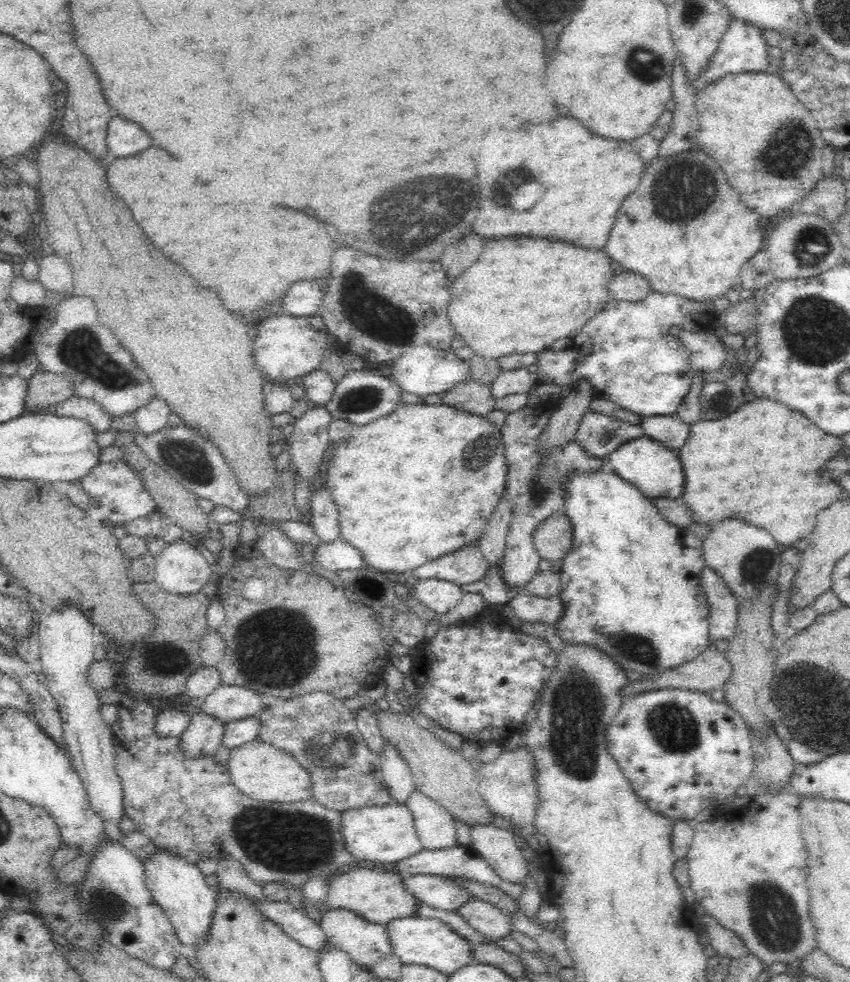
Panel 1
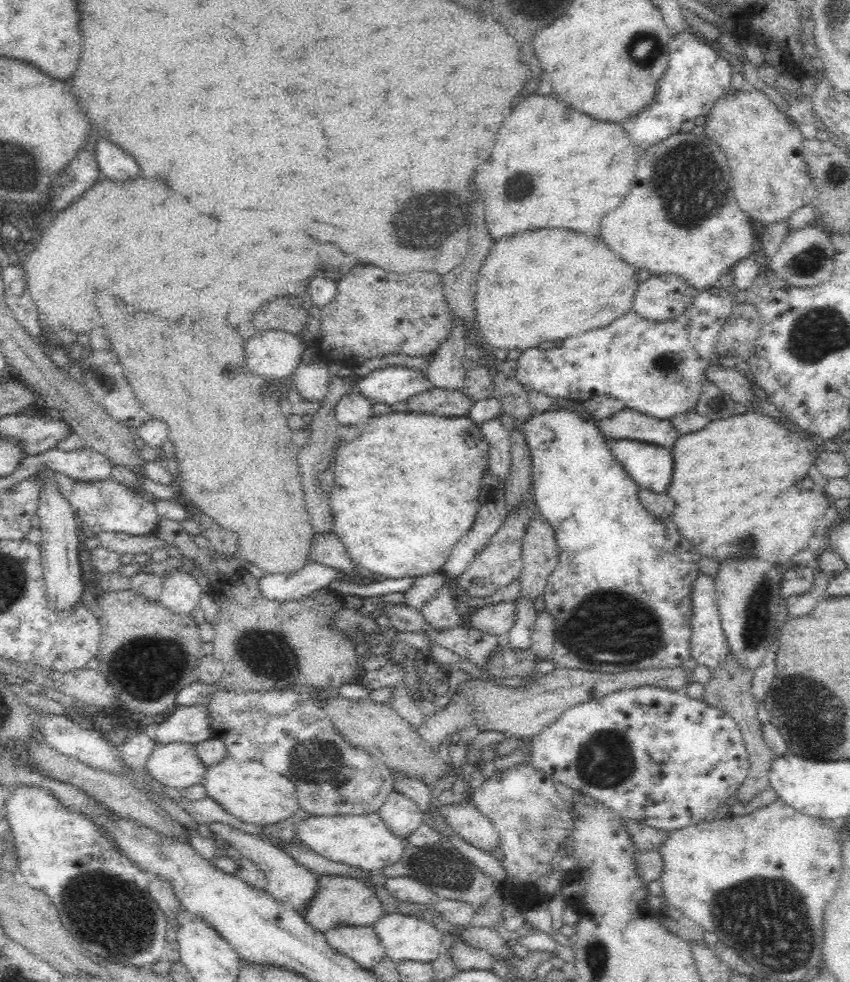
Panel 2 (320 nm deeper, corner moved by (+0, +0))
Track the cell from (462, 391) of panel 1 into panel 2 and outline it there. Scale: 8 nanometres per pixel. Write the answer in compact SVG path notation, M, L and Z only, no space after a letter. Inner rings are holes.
M434 386L410 396L405 402L408 413L430 413L447 417L464 417L473 404L464 390L446 390Z

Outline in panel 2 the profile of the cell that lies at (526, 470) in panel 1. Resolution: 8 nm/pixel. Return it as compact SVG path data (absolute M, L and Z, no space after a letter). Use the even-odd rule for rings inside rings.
M518 597L517 614L514 626L503 636L503 646L508 646L509 650L528 650L531 648L531 634L534 630L536 620L536 608L530 599Z

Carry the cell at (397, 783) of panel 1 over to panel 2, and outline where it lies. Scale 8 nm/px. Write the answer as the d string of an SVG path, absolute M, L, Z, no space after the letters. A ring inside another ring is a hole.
M397 790L388 795L378 813L386 828L404 840L408 840L423 823L421 808L411 798Z

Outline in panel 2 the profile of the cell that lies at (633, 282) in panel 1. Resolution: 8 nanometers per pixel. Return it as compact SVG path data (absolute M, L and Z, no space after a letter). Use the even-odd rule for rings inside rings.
M675 274L652 275L640 283L634 296L633 310L651 321L665 321L683 315L694 304L698 290Z

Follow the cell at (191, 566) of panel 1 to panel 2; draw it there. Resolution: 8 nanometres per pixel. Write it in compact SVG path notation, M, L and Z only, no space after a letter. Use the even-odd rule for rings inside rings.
M172 571L162 581L159 602L174 614L190 615L199 606L202 587L188 573Z

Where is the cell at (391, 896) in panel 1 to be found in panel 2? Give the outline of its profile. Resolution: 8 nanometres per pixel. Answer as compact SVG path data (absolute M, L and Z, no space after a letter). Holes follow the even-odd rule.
M318 875L316 892L314 892L312 900L308 902L302 916L312 928L324 933L329 928L344 925L372 927L372 924L384 913L385 910L378 897L374 895L374 891L368 885L364 885L362 881L338 875Z

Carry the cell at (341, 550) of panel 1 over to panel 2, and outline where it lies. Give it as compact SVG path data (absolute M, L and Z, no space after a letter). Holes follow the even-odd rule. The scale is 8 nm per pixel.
M310 561L295 573L262 576L258 579L258 589L266 599L271 601L295 601L320 589L328 588L336 578L336 574L336 569Z

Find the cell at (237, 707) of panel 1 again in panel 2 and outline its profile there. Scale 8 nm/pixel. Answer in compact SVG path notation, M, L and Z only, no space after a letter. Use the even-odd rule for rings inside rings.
M202 705L176 709L164 722L156 725L151 734L157 746L166 746L176 742L196 745L210 739L214 733L207 706Z

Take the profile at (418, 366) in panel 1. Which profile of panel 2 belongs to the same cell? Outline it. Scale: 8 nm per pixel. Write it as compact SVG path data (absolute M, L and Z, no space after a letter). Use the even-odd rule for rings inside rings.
M398 366L370 372L351 386L372 401L372 404L382 403L388 406L408 400L410 396L432 387L424 371Z

